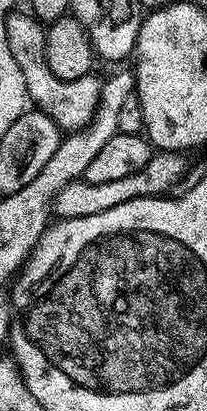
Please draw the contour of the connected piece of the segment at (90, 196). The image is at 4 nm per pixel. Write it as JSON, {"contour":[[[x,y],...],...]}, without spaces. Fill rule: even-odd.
{"contour":[[[158,151],[153,158],[136,173],[128,173],[128,177],[120,177],[117,181],[104,181],[103,183],[89,183],[85,177],[76,179],[64,185],[55,194],[52,202],[52,211],[58,219],[71,219],[72,217],[88,217],[92,213],[104,213],[104,209],[116,209],[116,205],[124,205],[124,201],[133,199],[148,199],[162,197],[169,194],[172,187],[188,171],[188,158],[183,152]]]}

